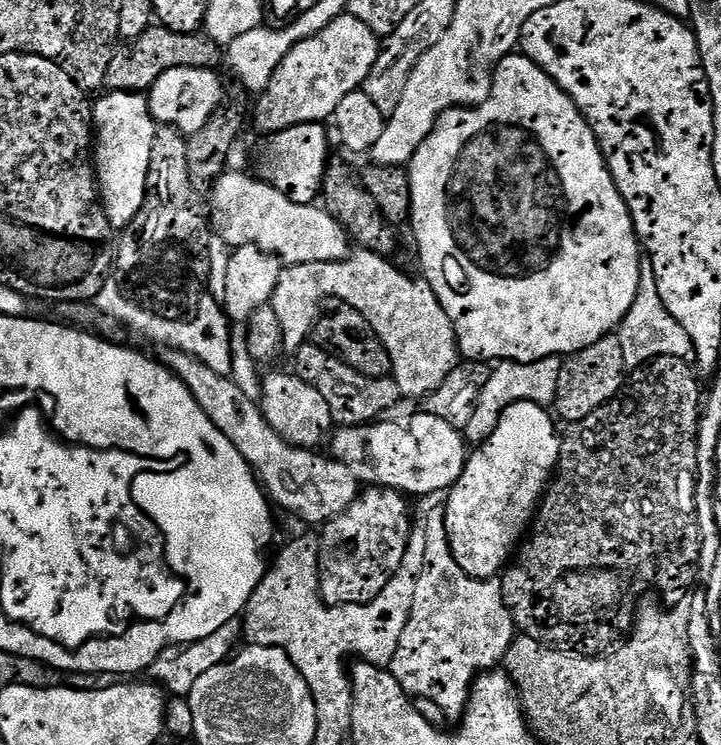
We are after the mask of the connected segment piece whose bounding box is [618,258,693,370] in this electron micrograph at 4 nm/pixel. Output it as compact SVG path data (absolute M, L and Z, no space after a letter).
M644 258L640 261L638 294L634 298L634 306L630 308L619 326L618 335L622 342L624 367L628 370L642 368L660 356L673 356L683 360L693 355L690 334L682 330L682 326L670 314L670 310L666 310L662 294L658 294L658 282L654 278L651 259Z

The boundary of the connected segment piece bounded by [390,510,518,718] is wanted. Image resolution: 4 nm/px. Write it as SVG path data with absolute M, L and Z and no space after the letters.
M437 510L428 520L428 525L424 528L424 569L420 572L420 577L416 580L416 589L412 592L412 608L408 612L408 624L402 630L402 638L397 648L397 653L390 665L392 677L394 677L402 686L404 695L409 698L420 697L429 699L440 706L448 718L460 718L468 710L468 698L472 695L472 685L476 683L477 676L493 671L497 667L496 664L500 659L508 656L508 651L512 645L512 641L516 639L518 632L512 622L512 615L504 601L504 589L499 579L475 580L472 576L467 576L462 570L462 566L458 566L456 556L452 552L452 547L448 541L448 527L444 519L443 511Z

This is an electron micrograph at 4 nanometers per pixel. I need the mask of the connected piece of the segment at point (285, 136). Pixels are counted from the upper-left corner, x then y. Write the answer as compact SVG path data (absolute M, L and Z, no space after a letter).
M323 123L318 124L299 124L290 126L281 132L274 132L263 137L264 141L256 148L256 168L259 179L264 183L274 186L290 202L295 204L316 204L321 199L322 189L324 186L324 175L328 170L328 132L324 129Z

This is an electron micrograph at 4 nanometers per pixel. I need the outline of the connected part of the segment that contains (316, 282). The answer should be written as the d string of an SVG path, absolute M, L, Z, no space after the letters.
M360 250L356 256L351 255L347 260L335 260L325 264L294 264L285 267L280 273L280 281L270 303L278 314L281 323L281 338L283 347L289 353L295 354L310 336L310 320L308 324L308 307L311 304L320 304L324 296L333 296L333 301L349 304L354 310L358 310L368 319L372 329L378 334L378 338L384 343L384 348L392 359L391 379L400 387L400 395L404 398L423 398L428 393L439 389L447 376L454 371L462 360L460 343L456 341L456 331L434 290L428 281L423 278L411 276L403 272L398 265L387 256L379 256L374 252Z

